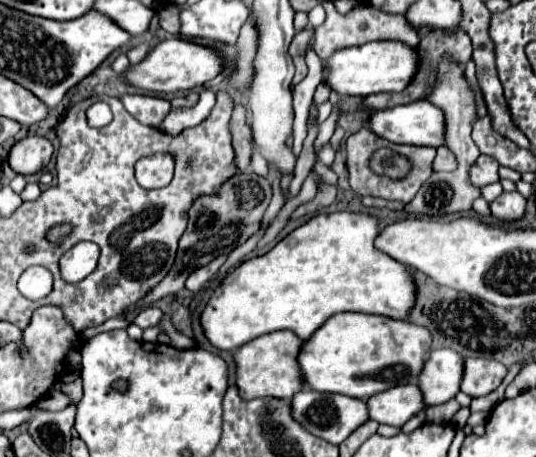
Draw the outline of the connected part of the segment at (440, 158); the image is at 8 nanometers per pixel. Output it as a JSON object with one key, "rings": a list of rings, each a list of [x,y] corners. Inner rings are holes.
{"rings":[[[444,147],[438,149],[438,155],[434,159],[434,169],[436,171],[454,171],[456,169],[456,157],[446,149],[446,155],[444,155]]]}

